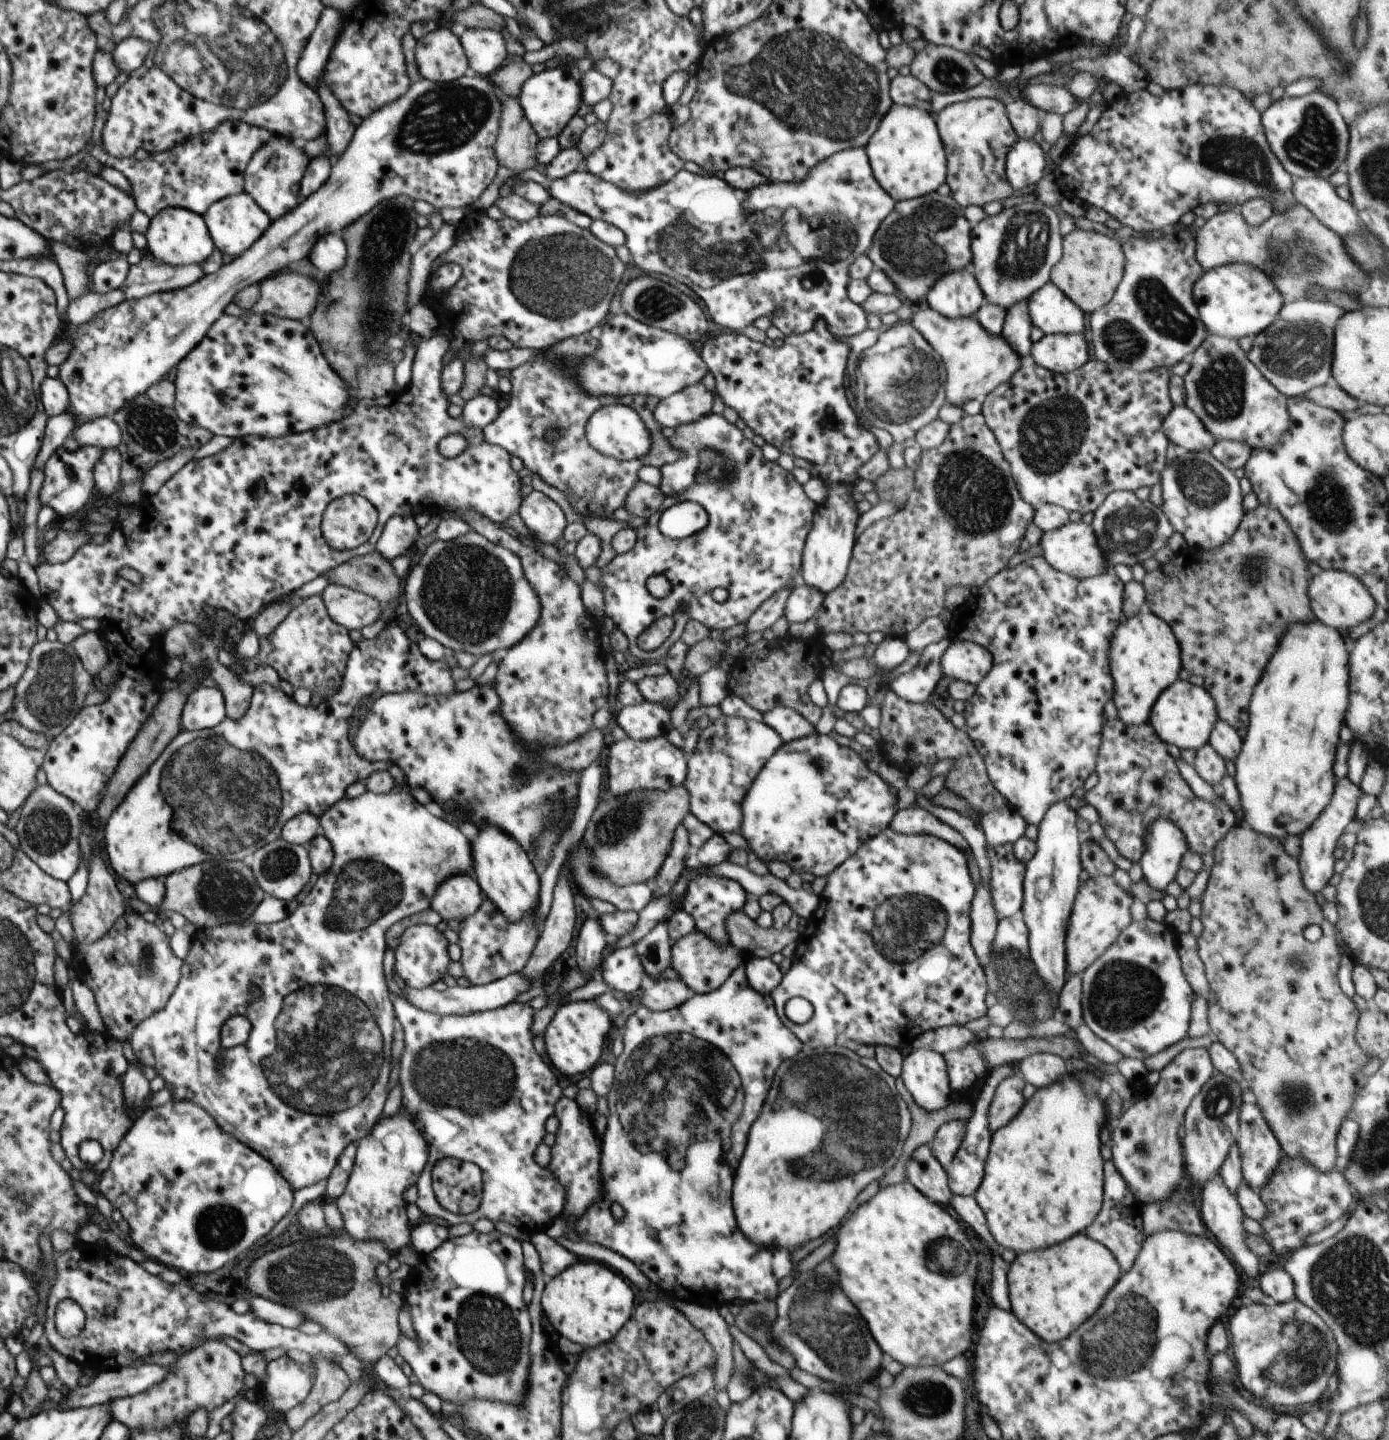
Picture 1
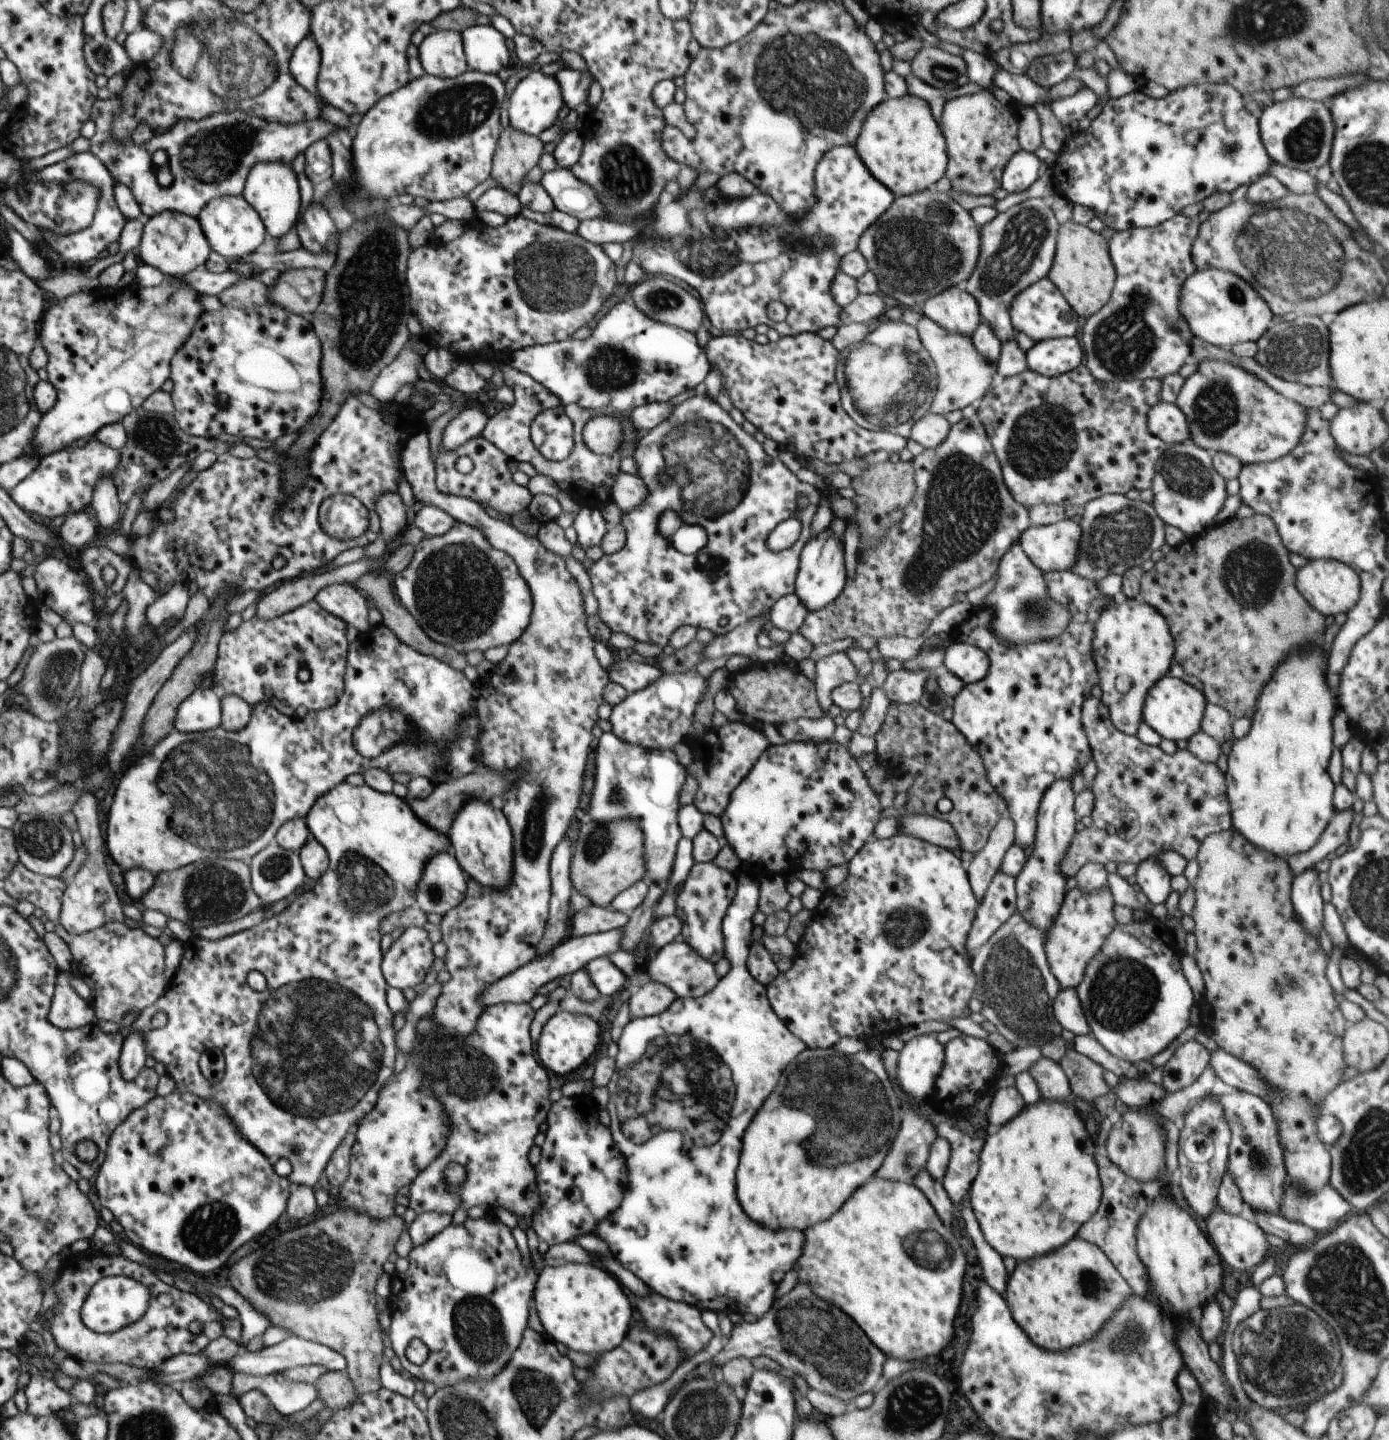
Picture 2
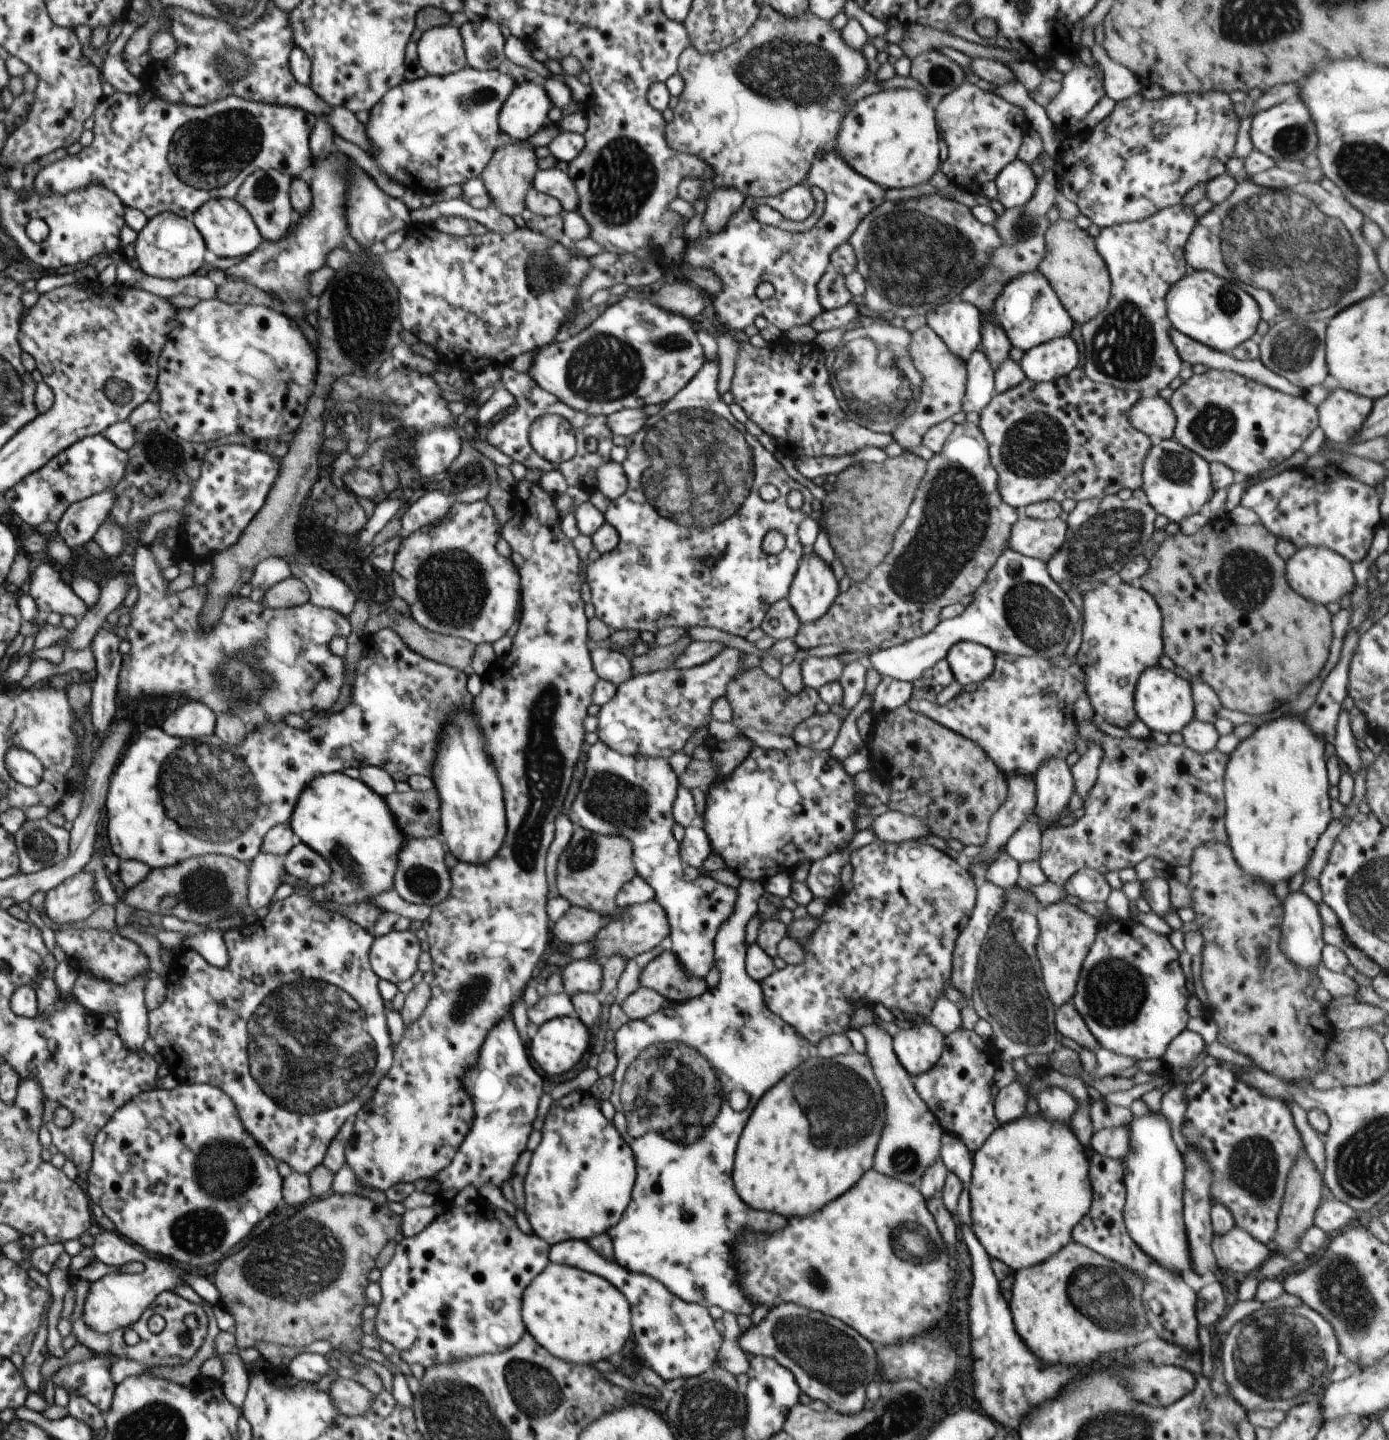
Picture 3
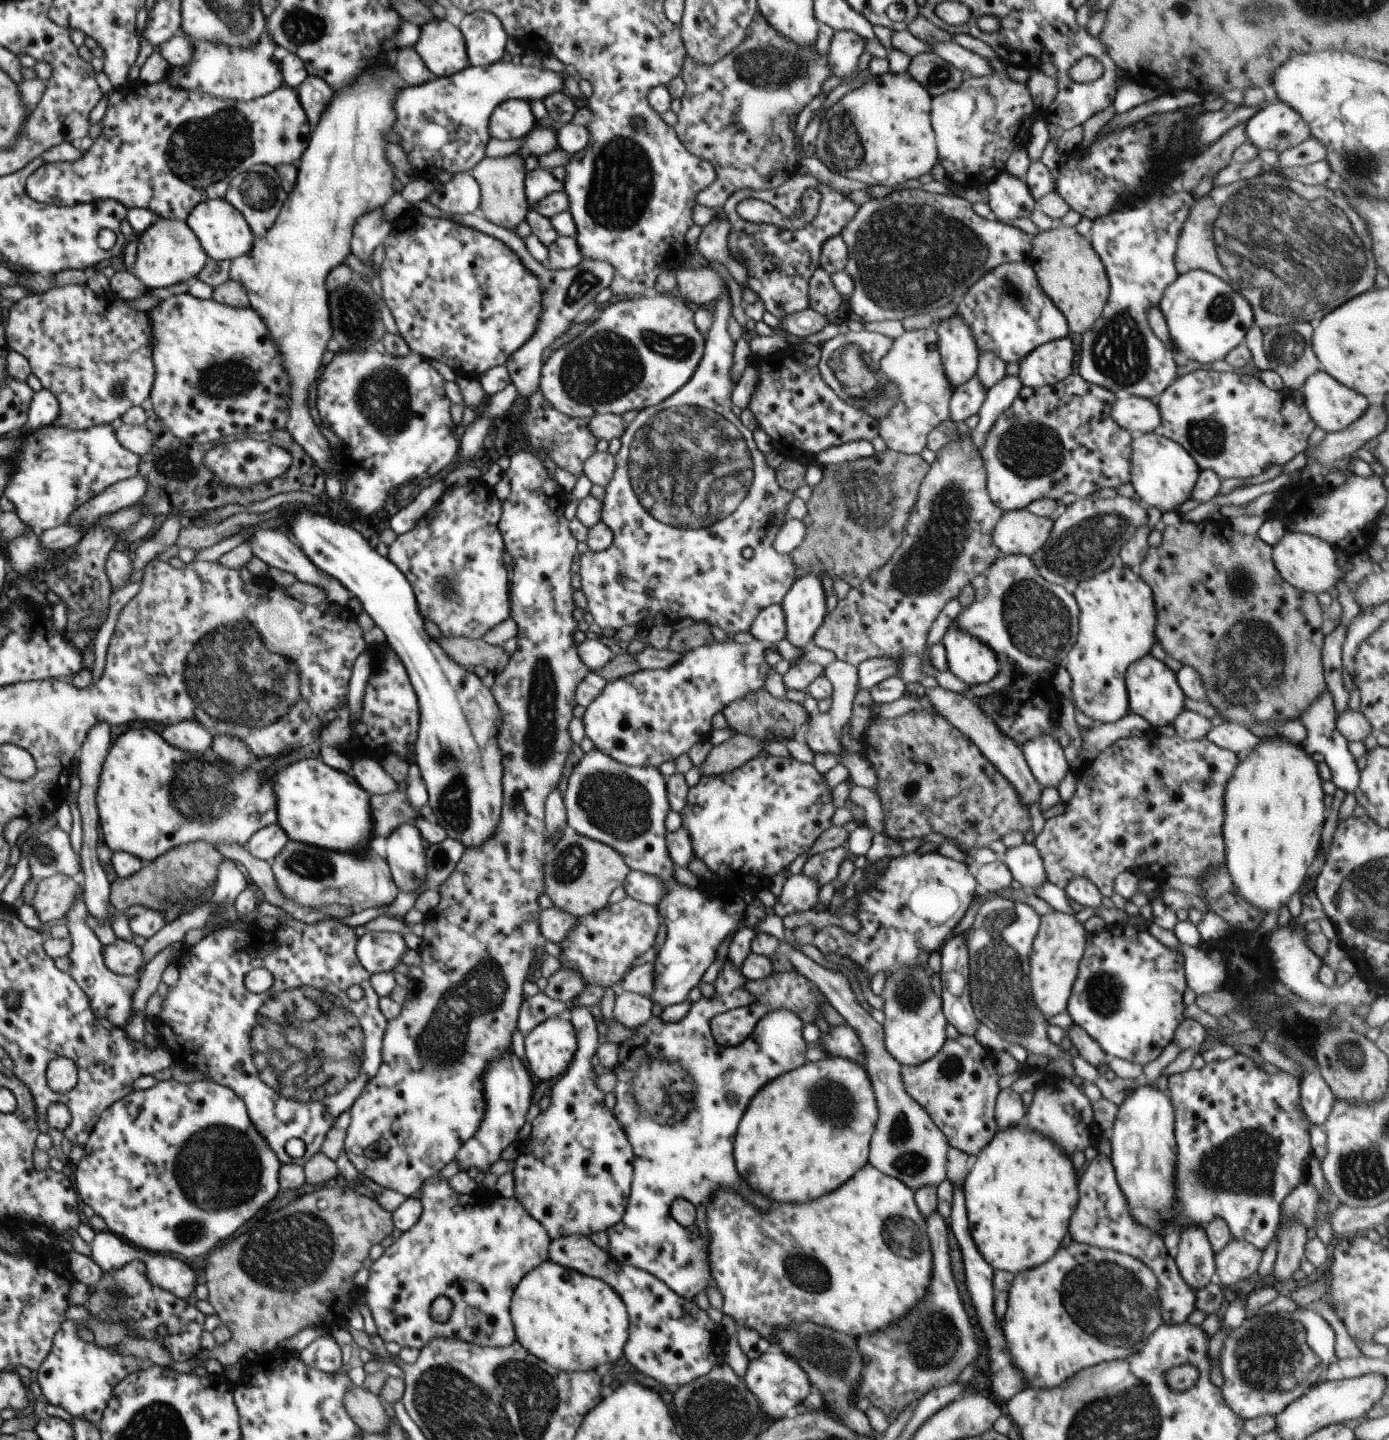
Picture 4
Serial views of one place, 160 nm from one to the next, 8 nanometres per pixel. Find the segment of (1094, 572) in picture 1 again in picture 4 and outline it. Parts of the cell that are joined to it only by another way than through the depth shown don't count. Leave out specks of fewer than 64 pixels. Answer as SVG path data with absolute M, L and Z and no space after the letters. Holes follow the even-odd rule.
M1027 508L1006 511L1002 518L996 523L993 530L994 544L1004 555L1028 555L1031 557L1036 554L1049 539L1052 532L1054 521L1050 517L1039 517L1032 514Z

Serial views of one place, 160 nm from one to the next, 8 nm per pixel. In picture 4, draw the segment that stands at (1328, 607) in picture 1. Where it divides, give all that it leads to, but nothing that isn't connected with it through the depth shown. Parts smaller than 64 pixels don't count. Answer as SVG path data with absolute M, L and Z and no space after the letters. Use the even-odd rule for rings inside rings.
M1287 531L1282 540L1272 548L1273 561L1278 572L1298 590L1315 595L1328 592L1345 574L1338 566L1335 548L1318 537Z

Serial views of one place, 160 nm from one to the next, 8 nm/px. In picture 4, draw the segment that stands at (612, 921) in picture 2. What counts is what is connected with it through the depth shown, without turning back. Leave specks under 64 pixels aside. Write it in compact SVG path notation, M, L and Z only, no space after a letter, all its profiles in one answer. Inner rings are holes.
M556 907L541 910L539 927L544 939L561 943L574 930L578 918Z

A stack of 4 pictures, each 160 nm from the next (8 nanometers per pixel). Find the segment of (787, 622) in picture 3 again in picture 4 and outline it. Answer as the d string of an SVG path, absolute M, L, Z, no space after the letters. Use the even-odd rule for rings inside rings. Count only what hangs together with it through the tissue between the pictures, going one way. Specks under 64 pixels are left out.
M773 604L761 610L749 632L760 641L771 642L771 645L776 645L786 639L786 619L782 605Z

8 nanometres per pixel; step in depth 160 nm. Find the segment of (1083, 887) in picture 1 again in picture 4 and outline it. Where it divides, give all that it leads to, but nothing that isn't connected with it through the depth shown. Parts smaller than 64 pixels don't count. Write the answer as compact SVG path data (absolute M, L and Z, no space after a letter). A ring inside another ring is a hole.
M1055 910L1042 915L1029 956L1029 977L1033 1002L1046 1020L1067 1010L1068 999L1073 984L1076 982L1079 962L1085 951L1089 934L1074 915L1075 913L1068 914Z

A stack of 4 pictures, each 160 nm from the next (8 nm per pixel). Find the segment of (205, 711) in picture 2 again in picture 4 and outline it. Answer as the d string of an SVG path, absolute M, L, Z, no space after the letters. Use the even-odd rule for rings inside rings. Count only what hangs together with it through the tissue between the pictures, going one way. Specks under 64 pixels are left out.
M201 719L178 721L168 724L162 730L162 738L173 747L190 754L208 755L212 749L214 733L211 732Z

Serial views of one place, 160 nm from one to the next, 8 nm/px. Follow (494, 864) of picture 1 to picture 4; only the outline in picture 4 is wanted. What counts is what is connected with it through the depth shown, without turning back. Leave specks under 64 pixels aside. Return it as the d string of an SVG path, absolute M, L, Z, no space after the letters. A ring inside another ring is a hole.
M298 510L286 518L286 529L292 524L292 534L302 545L302 550L320 572L334 577L345 586L352 597L358 598L362 608L385 634L386 644L399 656L406 667L410 682L417 694L419 712L419 731L415 740L415 763L419 766L424 779L429 805L436 815L436 824L447 832L450 839L460 841L466 848L477 847L493 837L501 817L503 807L503 766L501 748L498 748L498 735L502 724L502 713L491 689L482 684L475 673L466 673L466 669L458 666L442 647L430 637L424 629L425 619L419 613L419 606L413 593L412 585L390 562L382 557L362 535L348 523L340 522L329 515L329 512L316 510Z

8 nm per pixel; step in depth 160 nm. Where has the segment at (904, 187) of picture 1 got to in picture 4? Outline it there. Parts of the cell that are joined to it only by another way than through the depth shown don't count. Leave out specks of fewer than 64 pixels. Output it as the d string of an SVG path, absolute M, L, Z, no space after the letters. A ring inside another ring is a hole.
M888 71L886 74L876 77L874 82L868 82L861 88L846 94L839 100L835 108L826 112L825 117L821 121L820 132L817 137L816 157L818 157L831 172L850 178L850 182L854 182L854 186L872 186L877 184L883 184L884 186L896 186L906 182L906 180L920 178L922 174L926 174L927 172L930 173L932 168L934 168L934 164L939 160L935 132L931 125L932 101L933 96L919 82L916 82L912 77L908 76L908 73L892 73Z

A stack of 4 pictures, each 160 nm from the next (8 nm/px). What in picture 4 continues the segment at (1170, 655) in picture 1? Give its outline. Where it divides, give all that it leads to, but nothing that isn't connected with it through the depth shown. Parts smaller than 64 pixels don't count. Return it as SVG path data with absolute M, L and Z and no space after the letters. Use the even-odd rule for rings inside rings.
M1120 562L1077 585L1073 597L1079 606L1079 633L1063 664L1072 677L1072 701L1096 723L1113 723L1130 713L1126 671L1133 662L1150 655L1156 641L1153 592Z

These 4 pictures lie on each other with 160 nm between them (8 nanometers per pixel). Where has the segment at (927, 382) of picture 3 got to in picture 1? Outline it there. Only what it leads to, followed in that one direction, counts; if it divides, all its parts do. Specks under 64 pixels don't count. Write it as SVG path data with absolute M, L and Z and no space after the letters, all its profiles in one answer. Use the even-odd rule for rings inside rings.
M927 307L913 314L910 322L942 357L947 370L945 398L955 407L972 399L982 403L987 394L1012 378L1022 362L1002 334L989 333L975 317L948 318Z

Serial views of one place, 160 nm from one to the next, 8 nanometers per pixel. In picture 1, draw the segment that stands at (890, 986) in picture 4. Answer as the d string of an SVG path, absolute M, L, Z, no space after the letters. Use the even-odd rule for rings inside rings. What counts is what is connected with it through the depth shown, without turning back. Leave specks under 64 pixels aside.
M927 1048L907 1050L900 1077L920 1108L930 1112L950 1104L952 1090L947 1062L936 1051Z

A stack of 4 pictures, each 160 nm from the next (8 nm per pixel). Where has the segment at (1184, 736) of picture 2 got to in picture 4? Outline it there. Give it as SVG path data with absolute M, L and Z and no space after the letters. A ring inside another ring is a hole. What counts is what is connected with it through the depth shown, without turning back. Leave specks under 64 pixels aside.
M1151 654L1129 666L1125 674L1125 683L1127 684L1130 712L1145 718L1152 728L1173 725L1175 718L1186 710L1184 700L1187 696L1178 684L1176 673L1165 663L1152 657Z

